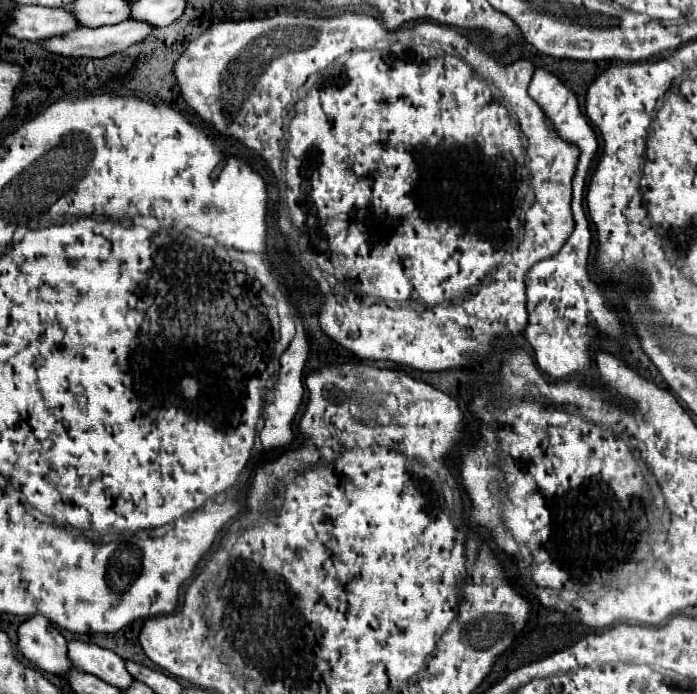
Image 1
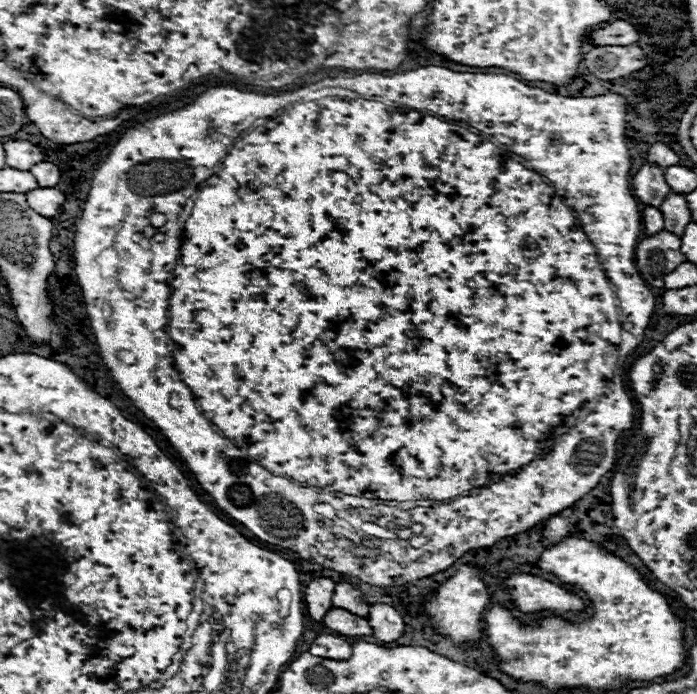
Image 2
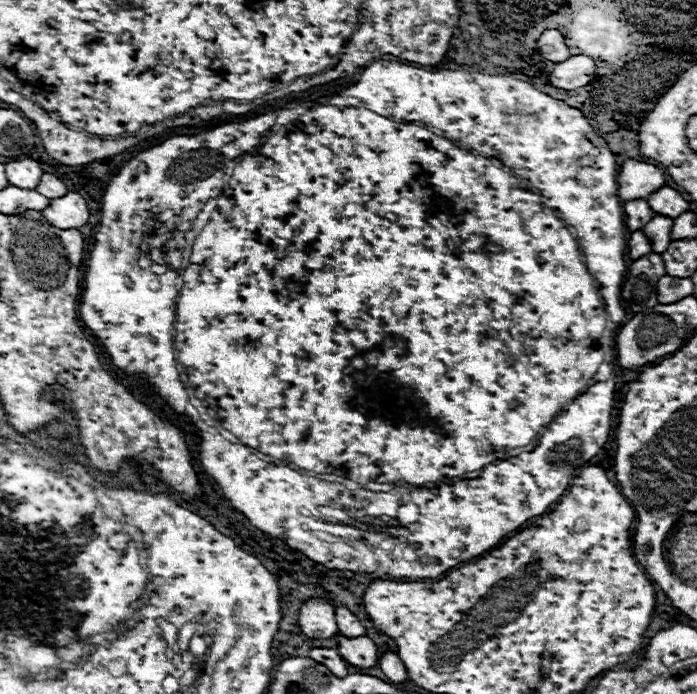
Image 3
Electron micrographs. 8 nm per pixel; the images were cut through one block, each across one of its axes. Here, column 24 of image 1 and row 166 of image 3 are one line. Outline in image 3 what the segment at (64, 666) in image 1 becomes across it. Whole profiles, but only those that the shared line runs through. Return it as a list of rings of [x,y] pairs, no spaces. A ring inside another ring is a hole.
[[[624,160],[618,174],[618,194],[626,202],[630,198],[648,198],[664,184],[664,172],[648,162]]]

